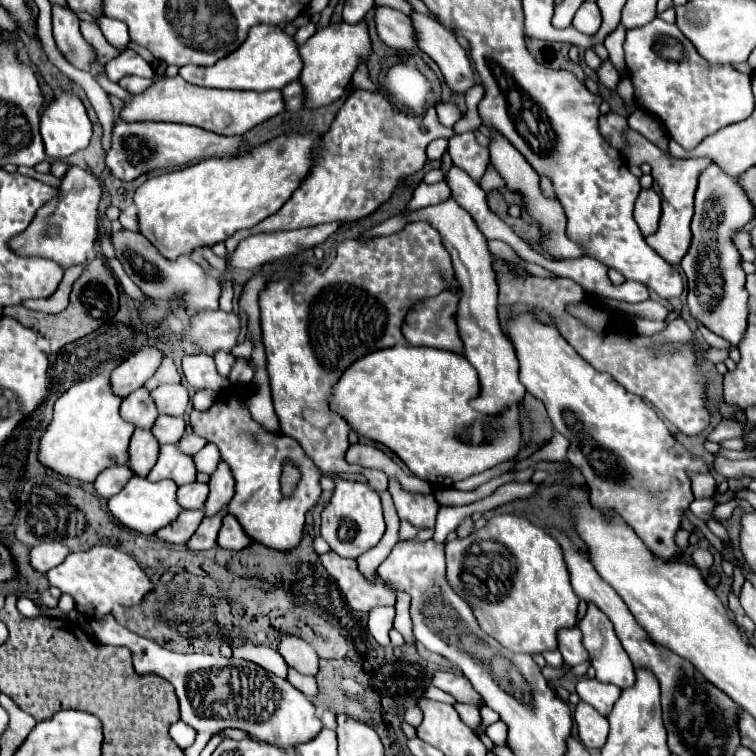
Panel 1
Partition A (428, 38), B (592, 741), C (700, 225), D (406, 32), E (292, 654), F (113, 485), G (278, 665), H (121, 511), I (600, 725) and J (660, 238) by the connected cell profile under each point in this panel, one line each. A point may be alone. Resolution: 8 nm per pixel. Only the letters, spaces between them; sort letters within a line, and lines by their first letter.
A
B I
C
D
E
F
G
H
J

